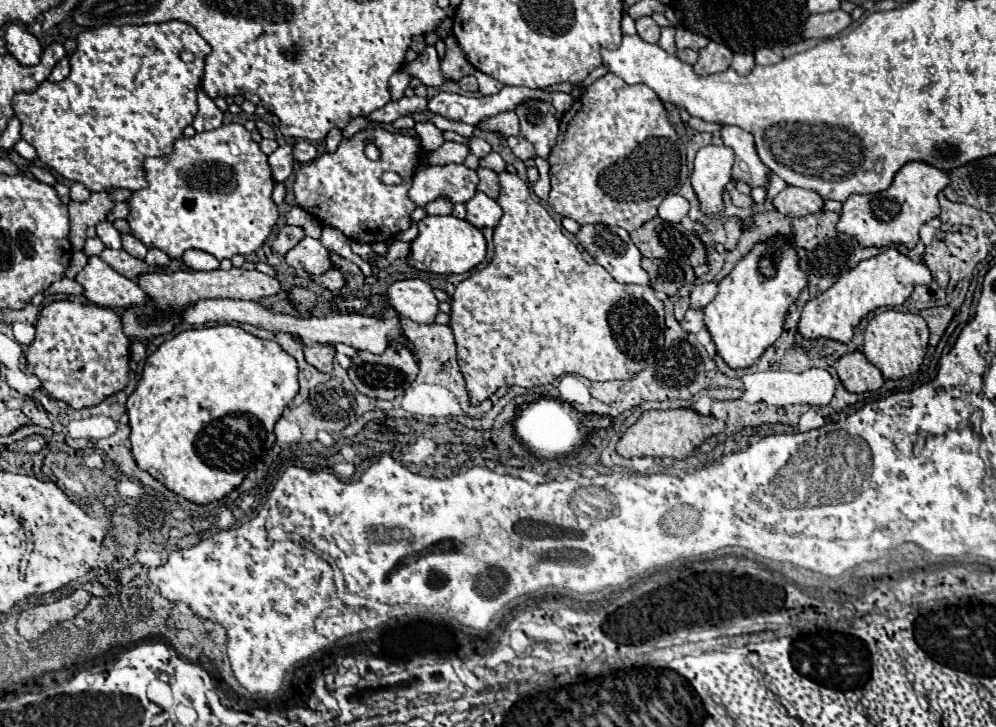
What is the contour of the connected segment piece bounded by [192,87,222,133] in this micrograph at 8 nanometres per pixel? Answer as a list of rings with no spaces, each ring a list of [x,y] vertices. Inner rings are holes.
[[[198,87],[198,113],[194,117],[192,127],[202,133],[208,129],[216,129],[222,125],[222,111],[214,105],[214,101],[202,91],[202,87]]]

